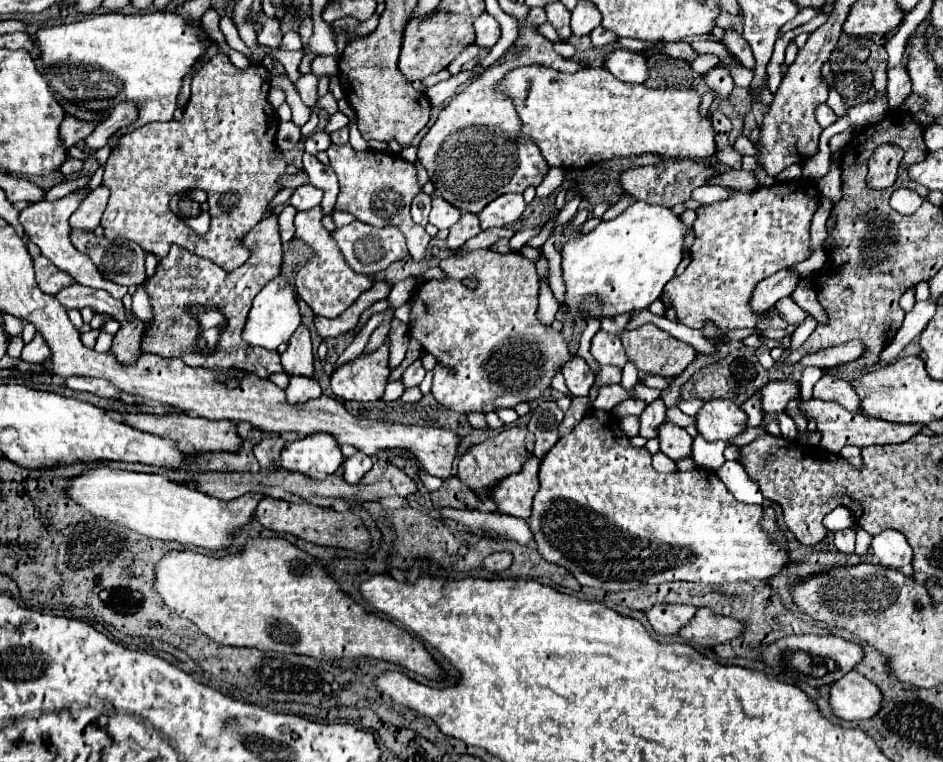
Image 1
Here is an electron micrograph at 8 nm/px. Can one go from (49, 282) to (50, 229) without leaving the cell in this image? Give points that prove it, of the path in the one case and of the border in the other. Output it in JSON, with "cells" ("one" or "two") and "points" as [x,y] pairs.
{"cells":"two","points":[[41,255],[50,260],[59,271],[66,272],[68,276],[71,276],[75,283]]}

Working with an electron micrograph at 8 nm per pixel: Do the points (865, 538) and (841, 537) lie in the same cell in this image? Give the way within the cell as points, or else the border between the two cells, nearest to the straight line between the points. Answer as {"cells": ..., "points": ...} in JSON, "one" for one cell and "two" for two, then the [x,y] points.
{"cells":"two","points":[[854,553],[855,541],[857,538],[856,533]]}

